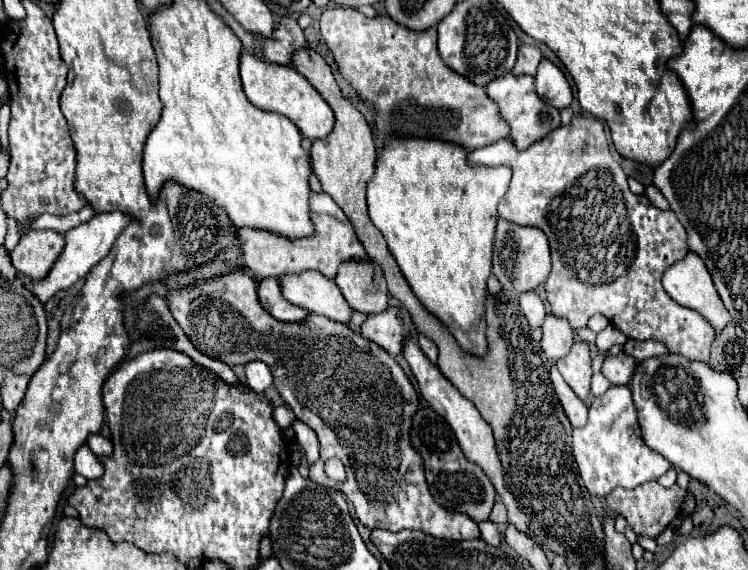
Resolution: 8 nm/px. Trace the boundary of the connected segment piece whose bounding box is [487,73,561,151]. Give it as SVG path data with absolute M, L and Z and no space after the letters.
M507 73L499 79L493 79L487 85L487 95L493 99L493 103L497 103L499 117L509 125L509 135L507 137L511 139L511 143L515 143L515 149L519 149L519 151L527 149L531 143L543 139L543 135L549 135L551 131L555 131L561 125L559 109L543 103L537 97L533 81L535 79L531 75Z

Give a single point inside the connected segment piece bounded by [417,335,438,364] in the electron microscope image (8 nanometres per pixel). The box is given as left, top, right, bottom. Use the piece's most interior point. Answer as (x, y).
(428, 347)

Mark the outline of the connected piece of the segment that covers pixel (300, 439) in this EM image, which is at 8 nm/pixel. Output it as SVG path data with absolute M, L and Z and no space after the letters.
M299 419L293 421L293 431L295 431L295 439L297 443L301 445L303 453L305 453L305 459L309 465L313 465L317 459L319 459L319 441L317 441L317 435L313 433L311 427L303 425Z

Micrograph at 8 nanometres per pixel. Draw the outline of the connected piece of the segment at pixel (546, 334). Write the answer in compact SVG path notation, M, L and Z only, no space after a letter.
M549 313L541 329L543 329L541 351L553 363L557 359L563 359L563 355L567 355L567 351L571 349L571 343L573 343L573 329L569 327L569 323L565 319L559 319L553 313Z

